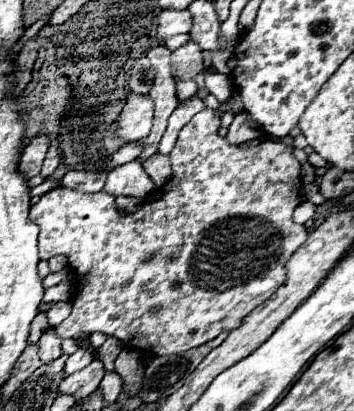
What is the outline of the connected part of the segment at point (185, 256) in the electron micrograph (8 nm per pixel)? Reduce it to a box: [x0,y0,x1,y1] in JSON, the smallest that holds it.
[31,109,307,355]

